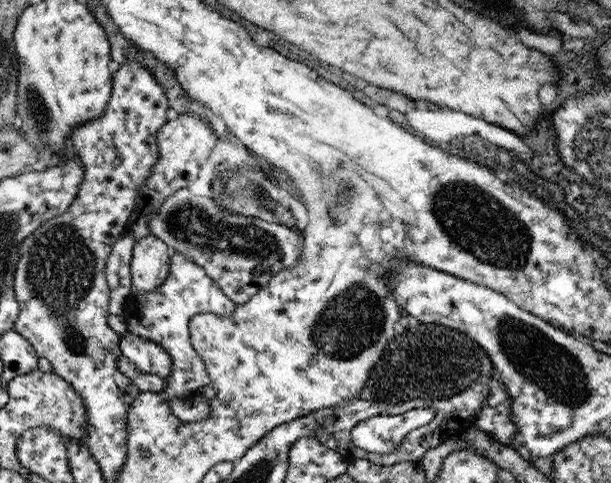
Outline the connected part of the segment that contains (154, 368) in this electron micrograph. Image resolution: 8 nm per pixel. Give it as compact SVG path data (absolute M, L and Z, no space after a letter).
M134 332L123 333L119 345L123 357L135 363L141 371L161 377L167 377L172 373L171 355L161 345L138 337Z

